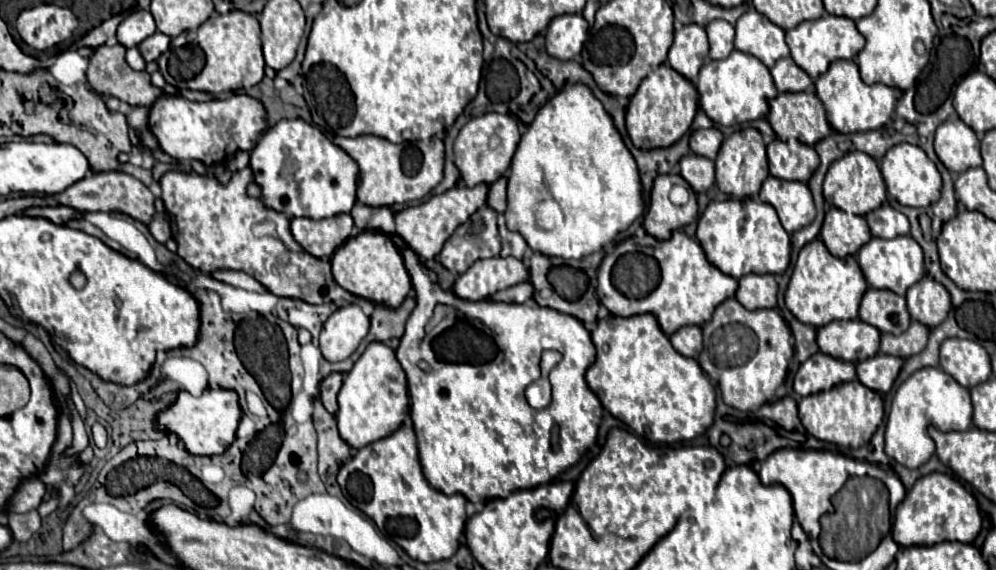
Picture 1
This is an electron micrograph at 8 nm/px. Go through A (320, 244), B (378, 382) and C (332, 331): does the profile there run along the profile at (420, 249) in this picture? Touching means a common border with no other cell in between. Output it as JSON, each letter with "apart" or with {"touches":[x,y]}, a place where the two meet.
{"A":"apart","B":"apart","C":"apart"}

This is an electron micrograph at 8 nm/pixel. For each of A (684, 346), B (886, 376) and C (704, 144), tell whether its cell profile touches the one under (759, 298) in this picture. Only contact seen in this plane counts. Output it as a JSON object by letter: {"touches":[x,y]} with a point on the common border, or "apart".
{"A":"apart","B":"apart","C":"apart"}

